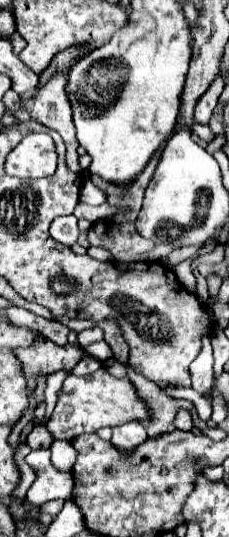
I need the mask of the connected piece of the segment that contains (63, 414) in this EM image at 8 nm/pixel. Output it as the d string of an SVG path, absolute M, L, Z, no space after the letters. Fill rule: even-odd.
M99 368L91 376L75 376L67 374L63 382L63 394L59 394L57 408L53 410L51 418L47 420L47 430L57 440L73 440L85 432L95 432L103 426L117 426L129 420L141 420L143 424L149 422L149 412L145 402L137 396L135 386L129 378L119 380L113 378L107 368Z

